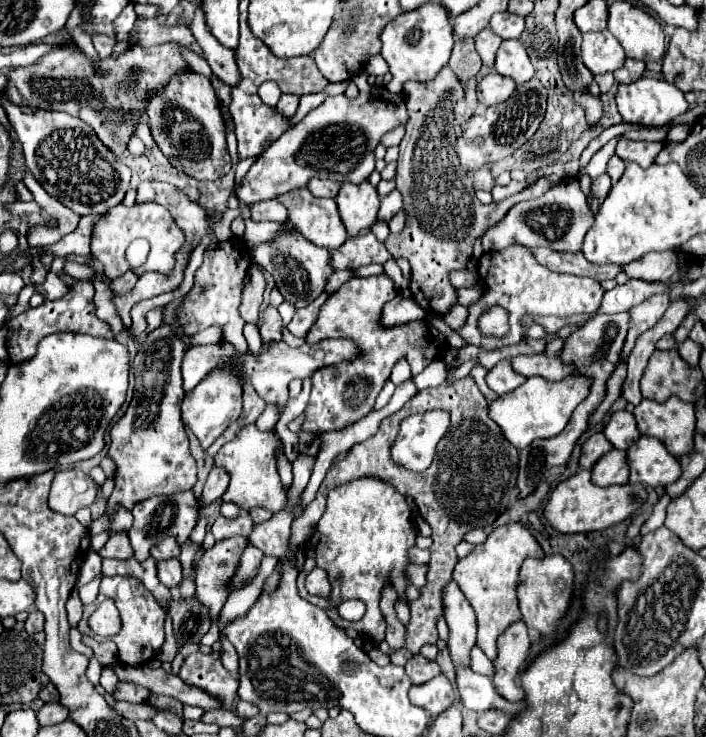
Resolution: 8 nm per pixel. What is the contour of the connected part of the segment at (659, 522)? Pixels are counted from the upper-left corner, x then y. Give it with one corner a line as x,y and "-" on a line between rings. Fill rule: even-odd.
664,493
664,495
660,497
660,501
654,505
654,509
652,509
650,517
644,521
640,535
646,535
646,533
650,533
650,531
654,531
654,529
658,529
658,527
662,527
662,525
664,525
668,503
670,503
670,497

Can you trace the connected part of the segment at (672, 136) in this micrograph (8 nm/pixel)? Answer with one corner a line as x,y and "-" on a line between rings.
685,124
674,126
668,133
667,143
674,144
684,141
689,134
689,130
690,128

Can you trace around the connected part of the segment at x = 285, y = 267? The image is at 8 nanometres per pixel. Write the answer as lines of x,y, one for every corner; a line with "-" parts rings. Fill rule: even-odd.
286,221
290,235
284,235
278,243
272,245
258,245
250,251
252,259
256,263
260,263
276,281
276,289
284,295
284,299
288,303
292,303
296,309
306,307
308,303
312,303
312,299
316,299
326,283
328,277
334,273
330,267
330,251
324,247
316,247
314,243
306,241
300,233
296,233
296,229

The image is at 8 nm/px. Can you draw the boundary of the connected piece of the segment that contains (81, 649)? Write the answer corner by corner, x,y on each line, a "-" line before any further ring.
70,629
70,645
72,645
72,649
74,649
74,651
78,651
78,653
86,655
88,659
92,659
92,657
94,657
94,651
92,651
88,645
84,645
84,643
82,643
82,635
80,635
80,631
78,631
78,629

